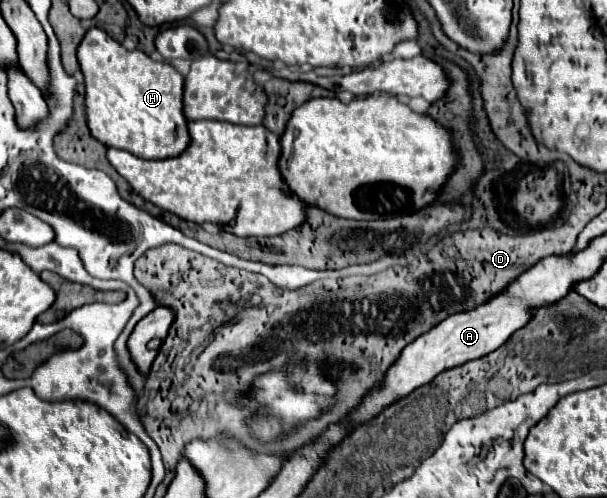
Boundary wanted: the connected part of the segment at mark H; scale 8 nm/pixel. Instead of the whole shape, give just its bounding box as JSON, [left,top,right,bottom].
[77,29,191,159]

